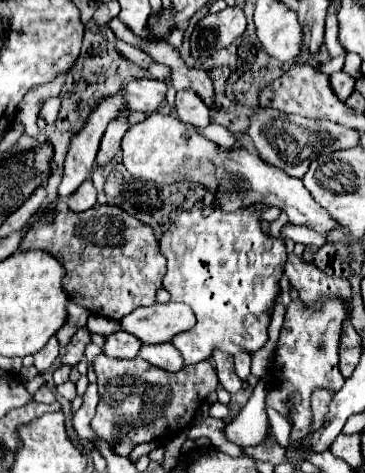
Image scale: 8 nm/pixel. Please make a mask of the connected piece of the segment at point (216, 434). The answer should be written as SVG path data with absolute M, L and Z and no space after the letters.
M207 417L207 419L203 419L201 423L189 427L185 433L187 433L189 439L199 439L199 437L211 439L211 443L213 443L215 447L219 447L223 453L229 453L231 457L243 455L243 451L241 451L239 445L229 443L229 441L225 439L225 435L223 435L223 425L225 425L223 421L213 419L213 417Z

